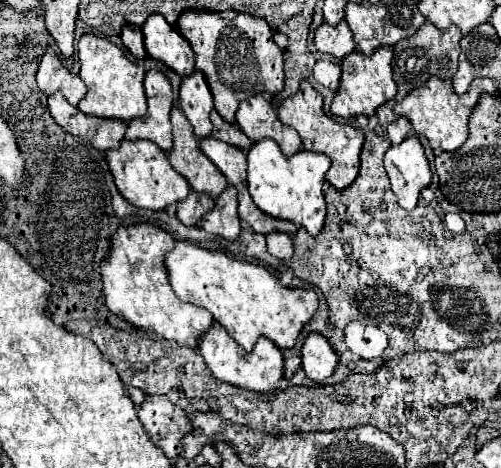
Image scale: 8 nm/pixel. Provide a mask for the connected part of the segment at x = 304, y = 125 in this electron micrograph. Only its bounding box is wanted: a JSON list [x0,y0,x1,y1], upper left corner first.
[278,80,364,190]

